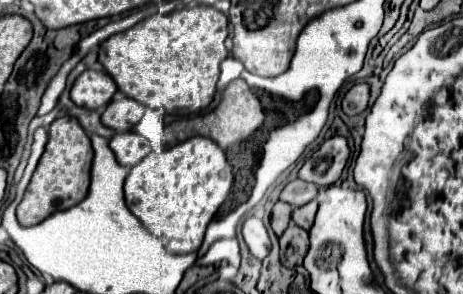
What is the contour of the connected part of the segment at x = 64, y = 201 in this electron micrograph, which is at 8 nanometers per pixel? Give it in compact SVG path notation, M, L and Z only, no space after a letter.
M60 117L50 125L50 137L46 151L32 175L32 181L24 193L24 199L20 201L16 209L18 223L24 227L36 225L44 221L48 215L56 211L64 211L76 203L80 203L90 187L90 167L92 167L94 151L90 137L82 129L76 117Z

